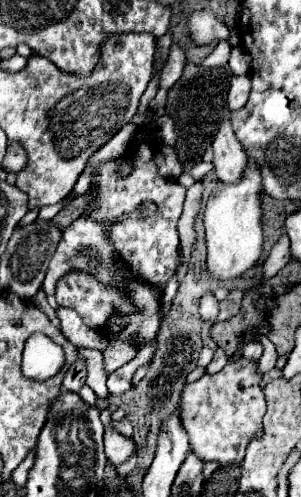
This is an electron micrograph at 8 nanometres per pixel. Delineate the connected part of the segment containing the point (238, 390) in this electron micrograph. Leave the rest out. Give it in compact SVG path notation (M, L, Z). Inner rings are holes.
M236 358L228 366L224 366L218 374L202 376L194 384L188 384L182 392L180 400L180 422L190 440L190 452L198 456L202 462L218 462L220 466L240 464L244 460L246 448L252 438L262 434L262 416L266 412L266 400L260 386L260 374L256 372L256 362L246 358Z

